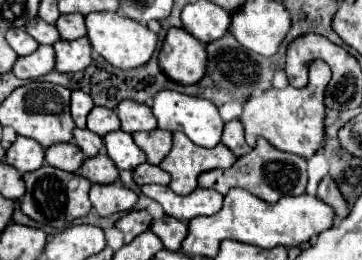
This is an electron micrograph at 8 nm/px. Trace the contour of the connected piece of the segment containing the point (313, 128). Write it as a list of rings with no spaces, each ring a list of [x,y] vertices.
[[[312,61],[308,65],[308,85],[296,89],[292,85],[284,89],[268,89],[258,97],[248,97],[240,121],[246,131],[246,143],[256,145],[256,137],[268,139],[276,149],[310,157],[320,149],[324,131],[324,87],[330,81],[330,69],[324,61]]]

